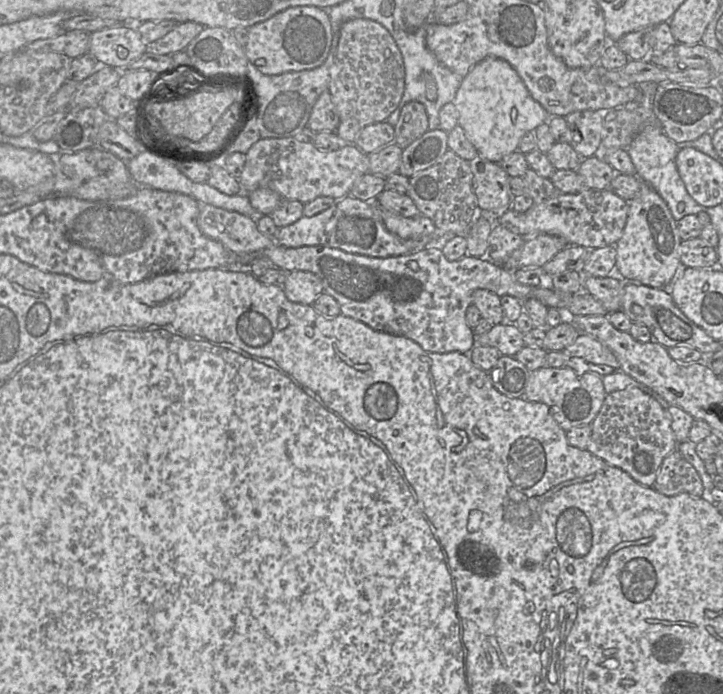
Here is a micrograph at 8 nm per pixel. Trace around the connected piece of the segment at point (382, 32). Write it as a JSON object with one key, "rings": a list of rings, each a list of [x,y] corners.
{"rings":[[[357,18],[345,22],[339,31],[335,61],[330,69],[327,90],[339,115],[335,133],[344,144],[354,144],[358,133],[366,126],[386,121],[398,107],[405,88],[405,66],[402,53],[391,33],[379,22]]]}

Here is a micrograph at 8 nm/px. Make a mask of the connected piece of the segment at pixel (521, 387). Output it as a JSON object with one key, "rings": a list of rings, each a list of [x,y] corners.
{"rings":[[[501,355],[487,374],[492,385],[501,394],[510,398],[520,398],[525,392],[530,371],[514,356]]]}

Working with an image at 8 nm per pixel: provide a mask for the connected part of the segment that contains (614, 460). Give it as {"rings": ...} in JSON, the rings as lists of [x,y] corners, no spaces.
{"rings":[[[627,387],[606,394],[601,409],[591,423],[591,437],[586,450],[628,473],[637,483],[653,487],[663,459],[677,449],[678,444],[667,410],[639,388]]]}

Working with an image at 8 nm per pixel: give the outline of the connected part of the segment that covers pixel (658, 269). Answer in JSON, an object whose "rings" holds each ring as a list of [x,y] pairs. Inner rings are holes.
{"rings":[[[641,182],[638,194],[629,202],[624,231],[616,243],[614,274],[624,283],[639,283],[659,289],[670,286],[684,268],[680,261],[681,238],[676,220],[663,198],[646,182]]]}

